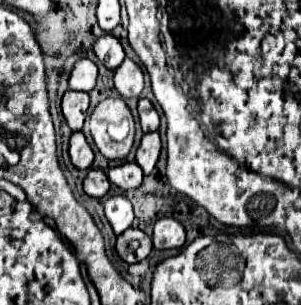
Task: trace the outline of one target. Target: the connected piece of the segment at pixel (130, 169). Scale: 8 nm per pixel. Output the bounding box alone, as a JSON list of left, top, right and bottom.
[108,163,142,191]

